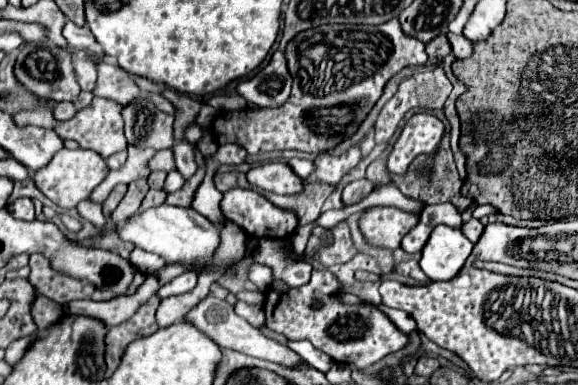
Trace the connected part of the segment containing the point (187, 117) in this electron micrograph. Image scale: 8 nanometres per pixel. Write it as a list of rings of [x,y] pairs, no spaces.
[[[166,87],[166,89],[162,91],[162,95],[164,95],[166,99],[170,99],[170,101],[174,103],[174,107],[176,107],[174,139],[176,139],[176,143],[178,143],[178,141],[182,141],[182,139],[184,139],[184,133],[182,133],[182,131],[184,131],[188,125],[192,125],[192,123],[194,123],[194,117],[198,115],[198,111],[200,111],[202,103],[200,103],[200,101],[196,101],[194,97],[190,97],[190,95],[178,93],[178,91],[170,89],[170,87]]]

